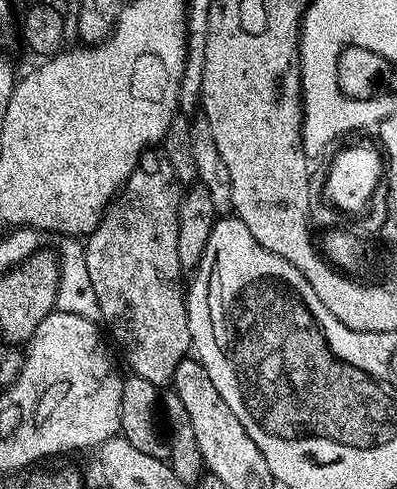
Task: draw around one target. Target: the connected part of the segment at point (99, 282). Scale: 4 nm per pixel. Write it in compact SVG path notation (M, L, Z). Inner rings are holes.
M164 152L142 153L135 171L131 171L120 193L105 208L95 231L88 234L84 242L87 275L91 275L95 299L99 299L101 321L107 333L109 328L111 341L113 336L112 344L121 348L132 376L147 379L147 383L158 387L168 386L172 382L175 367L179 367L179 363L190 356L193 343L183 281L181 285L183 270L179 263L179 203L182 192L182 183L175 179L174 168L165 158Z

